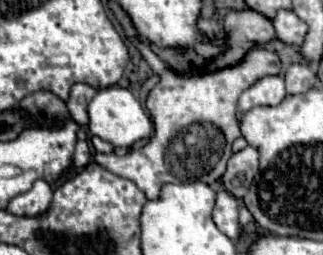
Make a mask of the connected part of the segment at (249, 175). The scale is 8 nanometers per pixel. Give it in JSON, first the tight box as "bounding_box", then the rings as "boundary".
{"bounding_box":[222,147,258,199],"boundary":[[[246,147],[234,153],[228,161],[226,173],[222,175],[226,191],[230,191],[238,199],[244,197],[256,171],[258,171],[258,151],[254,147]]]}

